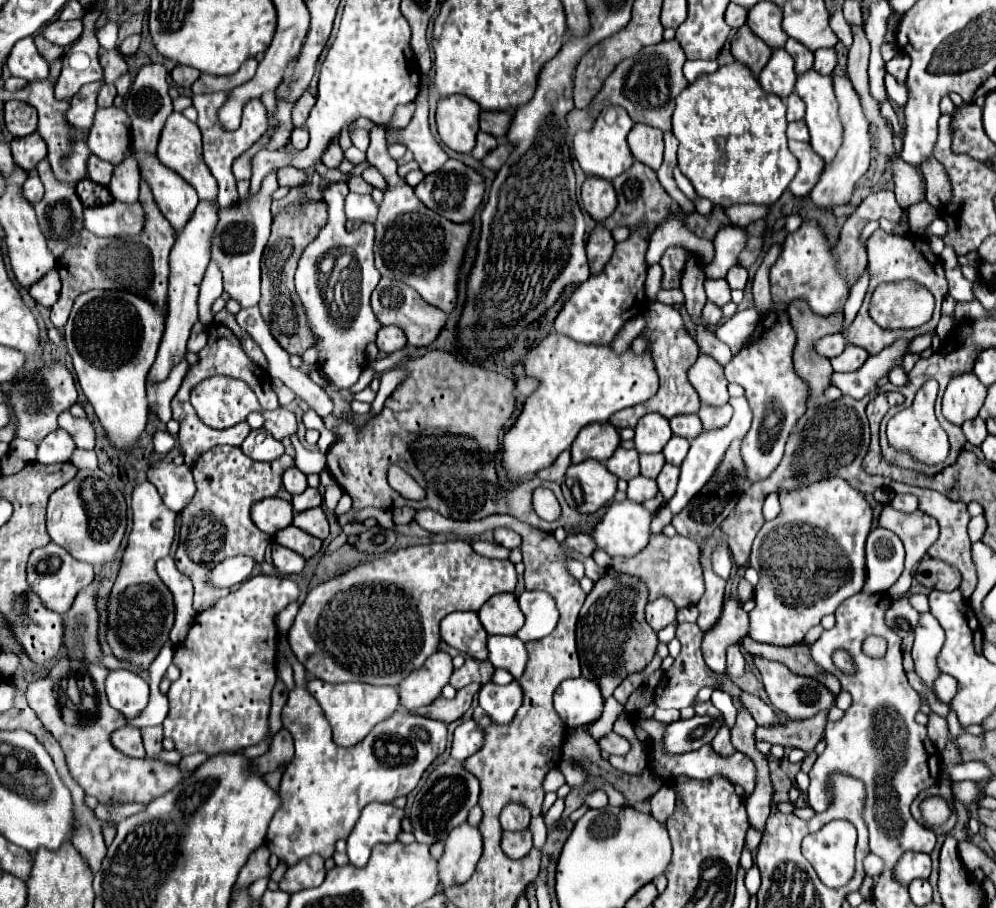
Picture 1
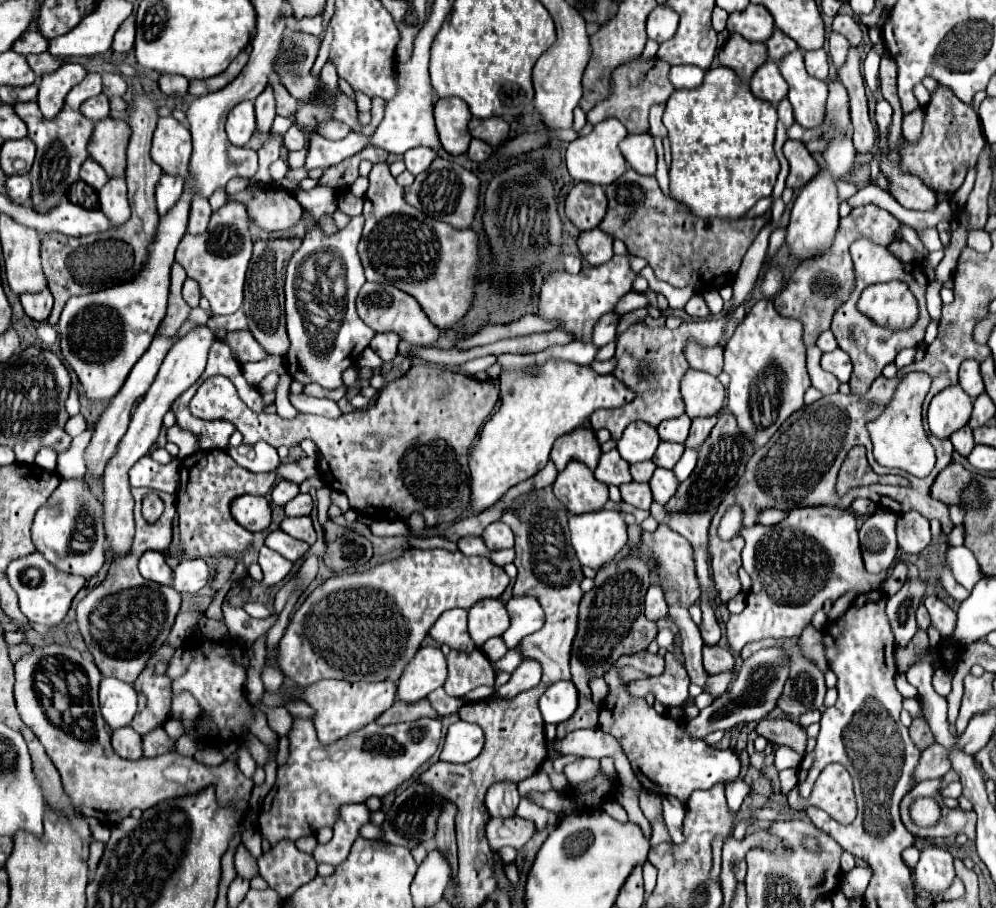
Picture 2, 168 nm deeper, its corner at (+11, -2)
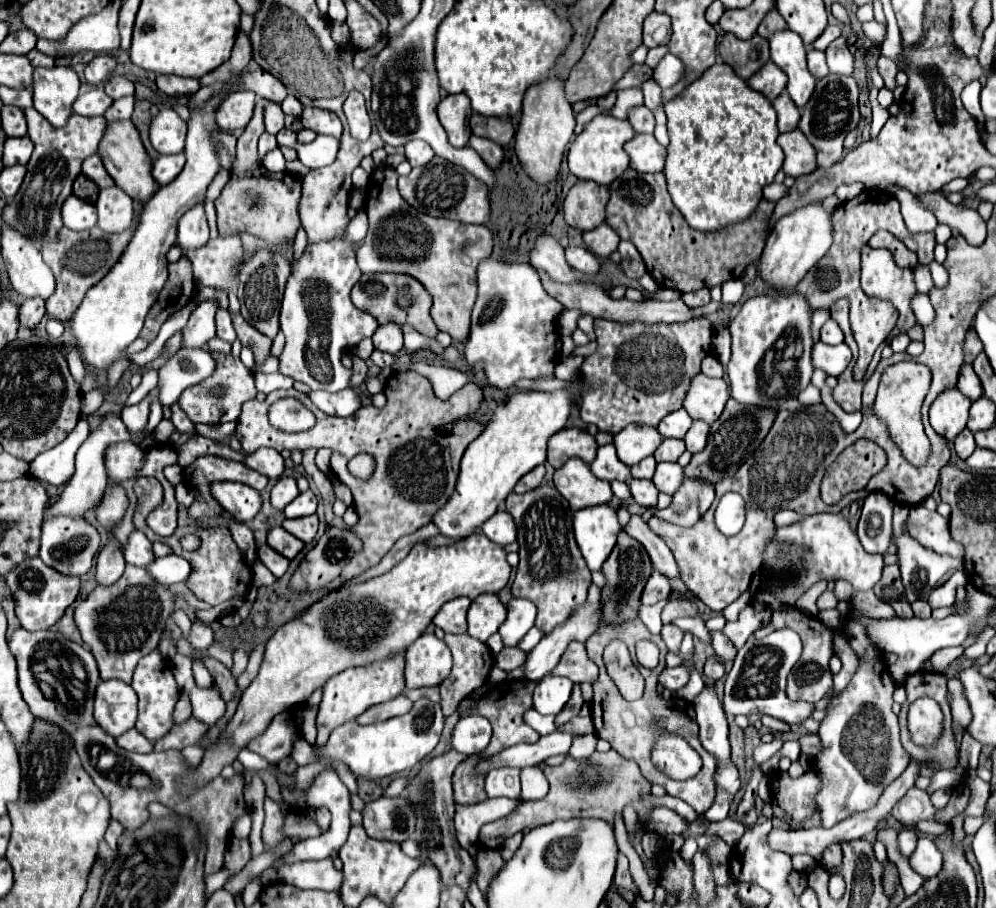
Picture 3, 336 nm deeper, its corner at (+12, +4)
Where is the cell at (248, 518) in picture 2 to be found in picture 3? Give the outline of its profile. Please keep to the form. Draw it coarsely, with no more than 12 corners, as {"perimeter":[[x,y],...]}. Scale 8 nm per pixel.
{"perimeter":[[218,481],[210,493],[236,521],[254,519],[260,493],[244,483]]}

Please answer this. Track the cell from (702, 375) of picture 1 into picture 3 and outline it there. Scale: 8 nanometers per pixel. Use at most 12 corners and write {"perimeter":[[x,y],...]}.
{"perimeter":[[692,379],[684,409],[712,425],[730,393],[724,379]]}

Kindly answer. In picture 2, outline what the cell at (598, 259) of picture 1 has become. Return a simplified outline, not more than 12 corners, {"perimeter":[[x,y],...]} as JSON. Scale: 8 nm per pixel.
{"perimeter":[[601,229],[583,231],[577,247],[589,265],[613,257],[613,237]]}

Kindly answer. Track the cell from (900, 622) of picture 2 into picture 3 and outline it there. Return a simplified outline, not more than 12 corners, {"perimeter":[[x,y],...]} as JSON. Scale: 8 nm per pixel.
{"perimeter":[[908,505],[894,507],[894,543],[904,595],[926,599],[962,563],[906,533]]}

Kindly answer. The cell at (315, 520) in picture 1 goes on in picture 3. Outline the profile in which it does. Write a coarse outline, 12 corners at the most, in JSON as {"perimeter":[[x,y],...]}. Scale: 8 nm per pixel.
{"perimeter":[[316,515],[286,519],[282,527],[304,543],[318,531]]}

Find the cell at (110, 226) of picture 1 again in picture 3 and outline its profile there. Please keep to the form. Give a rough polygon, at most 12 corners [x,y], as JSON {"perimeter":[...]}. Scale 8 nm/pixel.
{"perimeter":[[76,195],[62,205],[72,231],[96,225],[96,209]]}

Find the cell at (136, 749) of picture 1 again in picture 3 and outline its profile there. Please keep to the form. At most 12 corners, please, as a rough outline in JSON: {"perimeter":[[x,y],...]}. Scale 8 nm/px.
{"perimeter":[[130,729],[116,743],[126,751],[152,753],[154,743]]}

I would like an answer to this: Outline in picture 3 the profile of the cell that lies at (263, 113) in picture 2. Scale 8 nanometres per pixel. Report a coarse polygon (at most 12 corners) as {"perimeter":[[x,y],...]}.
{"perimeter":[[264,101],[216,199],[222,235],[292,243],[302,181],[258,159]]}

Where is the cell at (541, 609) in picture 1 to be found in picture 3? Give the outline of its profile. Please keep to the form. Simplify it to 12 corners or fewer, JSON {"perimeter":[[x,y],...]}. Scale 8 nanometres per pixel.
{"perimeter":[[510,599],[498,629],[504,647],[516,647],[534,627],[536,605]]}

